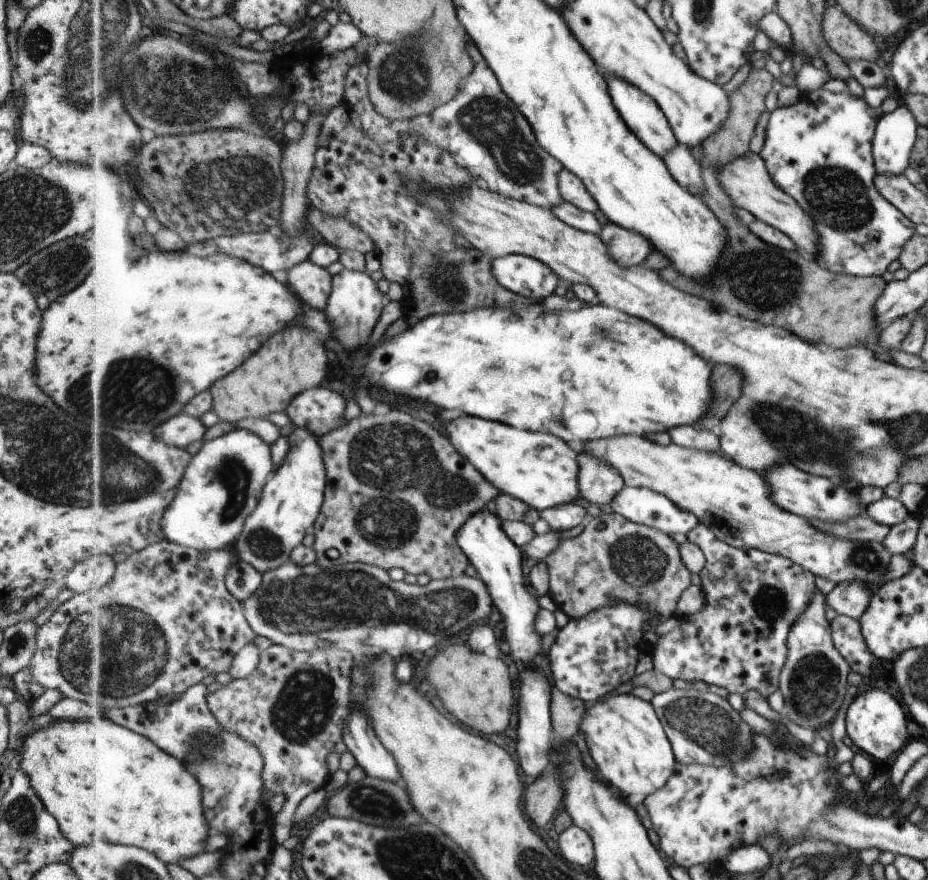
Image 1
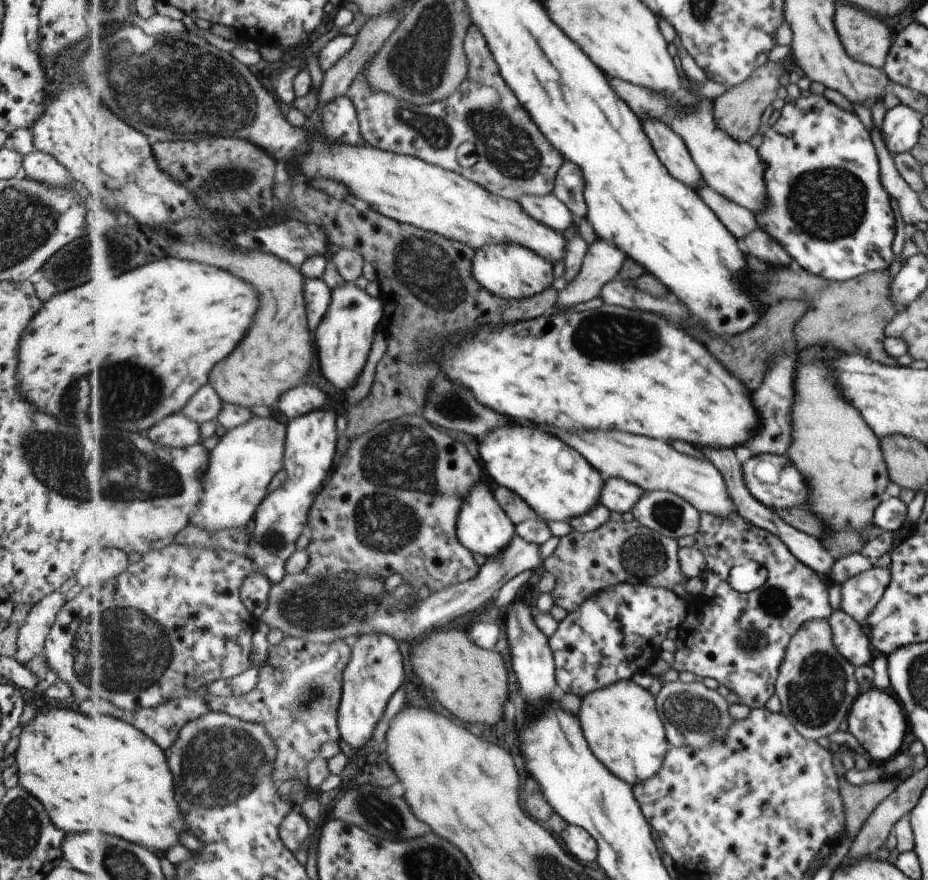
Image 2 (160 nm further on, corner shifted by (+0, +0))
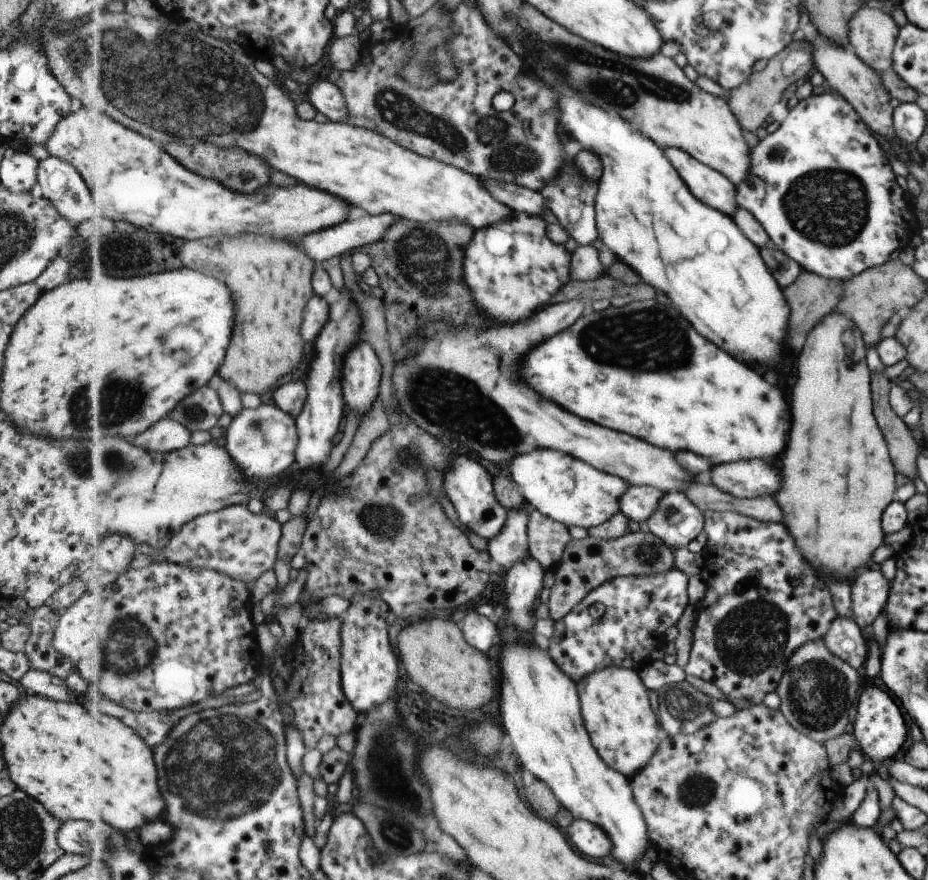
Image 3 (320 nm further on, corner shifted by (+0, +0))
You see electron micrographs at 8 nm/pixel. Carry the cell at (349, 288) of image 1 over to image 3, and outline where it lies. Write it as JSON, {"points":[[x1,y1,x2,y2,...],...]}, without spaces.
{"points":[[360,339,358,345,351,349,351,352,348,352,348,355,344,358,342,385,347,409,352,409,362,415,361,419,369,414,373,404,377,402,381,378,383,378,383,368,381,368,379,356,371,348,371,344]]}

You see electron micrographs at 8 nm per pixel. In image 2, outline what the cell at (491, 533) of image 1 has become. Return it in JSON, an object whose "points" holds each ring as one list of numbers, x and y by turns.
{"points":[[479,481,470,488,462,504,462,510,458,516,458,537,472,552,478,552,490,559,501,555,513,542,516,532,516,524,507,514,506,509,499,504,494,491,489,489,487,482]]}

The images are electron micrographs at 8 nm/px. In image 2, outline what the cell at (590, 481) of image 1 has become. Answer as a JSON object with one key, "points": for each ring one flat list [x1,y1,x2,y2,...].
{"points":[[617,477,606,478,600,502,621,514,631,512,646,492,638,484]]}

